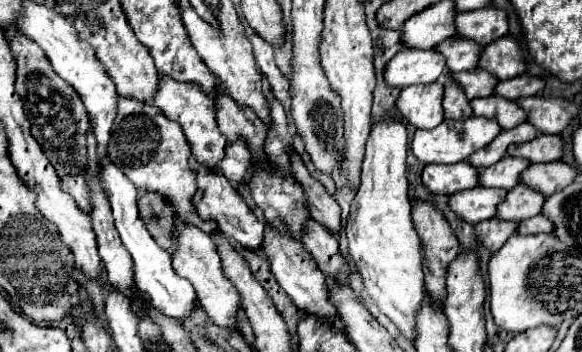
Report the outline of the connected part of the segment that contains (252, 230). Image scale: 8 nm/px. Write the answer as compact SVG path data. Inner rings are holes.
M199 163L195 165L195 175L197 175L197 193L193 195L193 207L201 219L213 219L229 239L237 241L243 247L249 249L259 249L263 241L263 229L265 223L259 223L255 213L247 207L243 197L237 193L237 189L221 175L215 171L209 171L209 167L201 167Z

